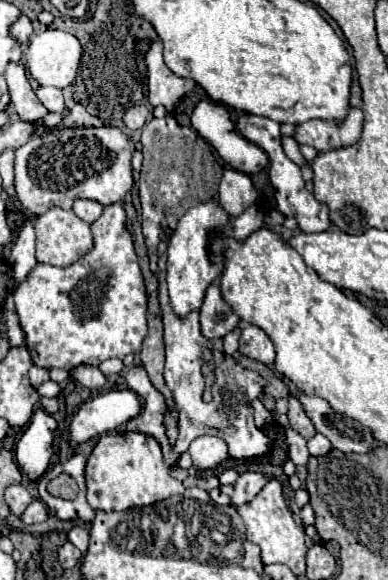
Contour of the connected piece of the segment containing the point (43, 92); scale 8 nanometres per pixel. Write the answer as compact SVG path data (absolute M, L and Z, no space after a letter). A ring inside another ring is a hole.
M40 86L40 88L36 90L36 96L40 98L40 102L42 102L50 112L60 112L60 110L64 110L64 98L62 98L62 90L60 90L60 88Z

